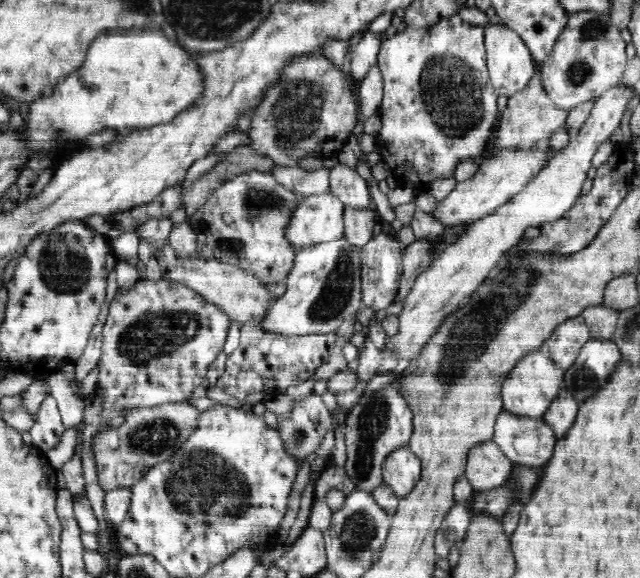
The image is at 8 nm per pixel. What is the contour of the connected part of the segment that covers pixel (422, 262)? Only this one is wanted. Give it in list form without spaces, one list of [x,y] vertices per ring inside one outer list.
[[[442,235],[437,236],[434,240],[415,240],[411,245],[403,247],[403,271],[397,295],[393,300],[393,310],[401,306],[402,300],[410,292],[419,274],[431,266],[430,257],[428,257],[428,243],[437,242],[441,237]]]

